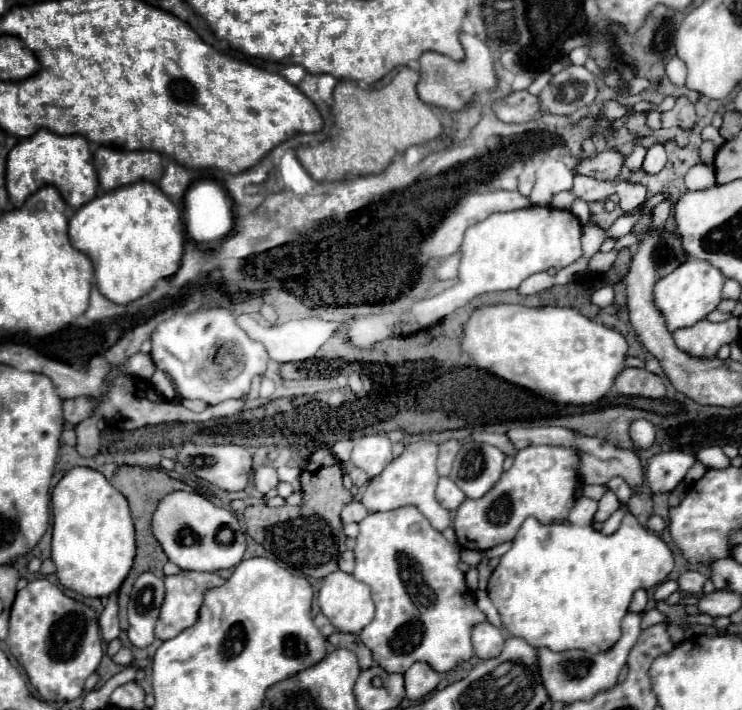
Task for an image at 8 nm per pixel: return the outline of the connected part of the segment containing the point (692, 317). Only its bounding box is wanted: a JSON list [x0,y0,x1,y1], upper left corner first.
[653,258,725,332]

